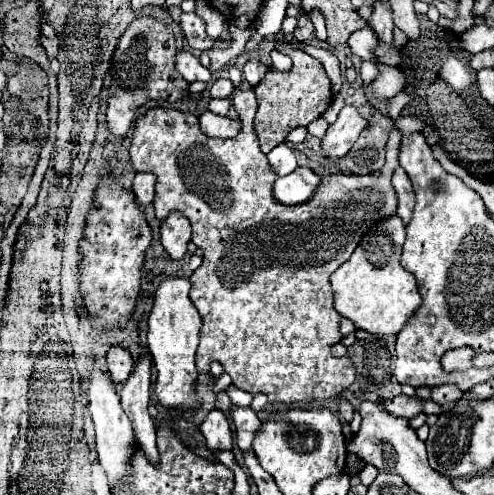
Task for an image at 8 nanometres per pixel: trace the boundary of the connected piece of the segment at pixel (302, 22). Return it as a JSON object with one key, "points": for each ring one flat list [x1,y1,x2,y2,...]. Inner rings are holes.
{"points":[[299,15,299,25,297,25,297,29,295,29,295,41,299,41,299,43,303,43,303,41,307,41,311,35,313,35,313,23,309,21,309,17,307,15]]}

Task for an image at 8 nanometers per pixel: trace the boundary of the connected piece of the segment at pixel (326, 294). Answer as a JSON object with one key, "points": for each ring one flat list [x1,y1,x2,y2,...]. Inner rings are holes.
{"points":[[237,89,233,93,233,105,235,105,235,111,239,113,239,119,243,123,243,131,235,137,235,139,219,139,219,137,209,137,201,131,199,127,199,115,195,113,183,113,183,111,177,111,177,109,169,109,169,107,153,107,149,109,147,113,139,115,137,121,135,121,135,129,133,129,133,139,131,139,131,147,129,147,129,153,131,153,131,163,133,163,133,169,137,173,153,173,157,177,157,183,155,183,155,199,153,199,153,205,155,205,155,215,157,219,165,219,165,215,169,211,181,211,189,221,191,221,191,229,193,229,193,243,203,249,203,263,201,267,191,275,191,291,189,291,189,297,191,301,195,303,201,319,203,319,203,327,201,327,201,343,199,343,199,349,197,349,197,357,195,357,195,365,197,365,197,371,203,373,203,375,211,375,211,361,219,361,223,365,223,369,231,375,233,379,233,385,237,385,239,389,251,393,251,395,267,395,269,403,285,403,285,405,293,405,293,403,301,403,301,405,309,405,309,403,321,403,321,401,327,401,335,395,341,395,345,389,351,387,351,383,355,381,355,369,353,369,353,363,351,359,345,355,345,357,333,357,329,347,339,343,341,341,341,331,339,331,339,321,341,321,341,315,335,311,333,307,333,291,331,291,331,273,351,257,353,249,357,247,357,243,361,241,361,237,367,233,367,229,379,221,379,219,385,219,389,215,395,213,395,207,397,207,397,197,395,197,395,191,391,187,391,175,395,171,395,167,399,165,399,141,401,141,401,135,399,131,395,129,391,133,391,139,387,143,387,161,383,165,383,169,371,173,371,175,363,175,363,177,357,177,357,175,331,175,331,177,325,177,323,183,319,185,319,191,303,205,295,205,295,207,289,207,289,205,283,205,275,199,273,195,273,183,277,179,277,173,271,169,269,161,267,161,267,155,259,149,259,137,255,133,255,127,253,127,253,119,255,119,255,113,257,113,257,99,255,99,255,93,251,89,247,91,241,91]]}

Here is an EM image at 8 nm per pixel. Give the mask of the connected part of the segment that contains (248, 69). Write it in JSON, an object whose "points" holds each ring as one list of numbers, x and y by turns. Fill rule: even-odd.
{"points":[[249,59,249,61,245,63,245,67,243,67,243,75,245,75,245,79,247,79,251,85,259,83,259,79,261,79,267,71,269,71,269,67,263,65,263,63,257,61,257,59]]}

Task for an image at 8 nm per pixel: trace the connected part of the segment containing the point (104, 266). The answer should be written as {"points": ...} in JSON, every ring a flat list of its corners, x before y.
{"points":[[107,175,97,191,95,203,87,215,81,249,81,295,87,311,97,317,93,327,123,327,133,311,141,283,145,249,151,243,151,229,135,203,133,195,123,191,113,175]]}

